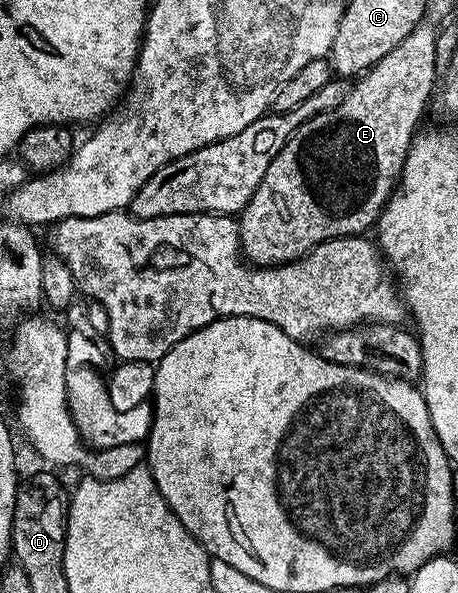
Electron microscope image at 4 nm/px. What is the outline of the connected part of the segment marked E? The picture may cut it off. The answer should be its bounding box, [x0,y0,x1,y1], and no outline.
[237,21,440,267]

